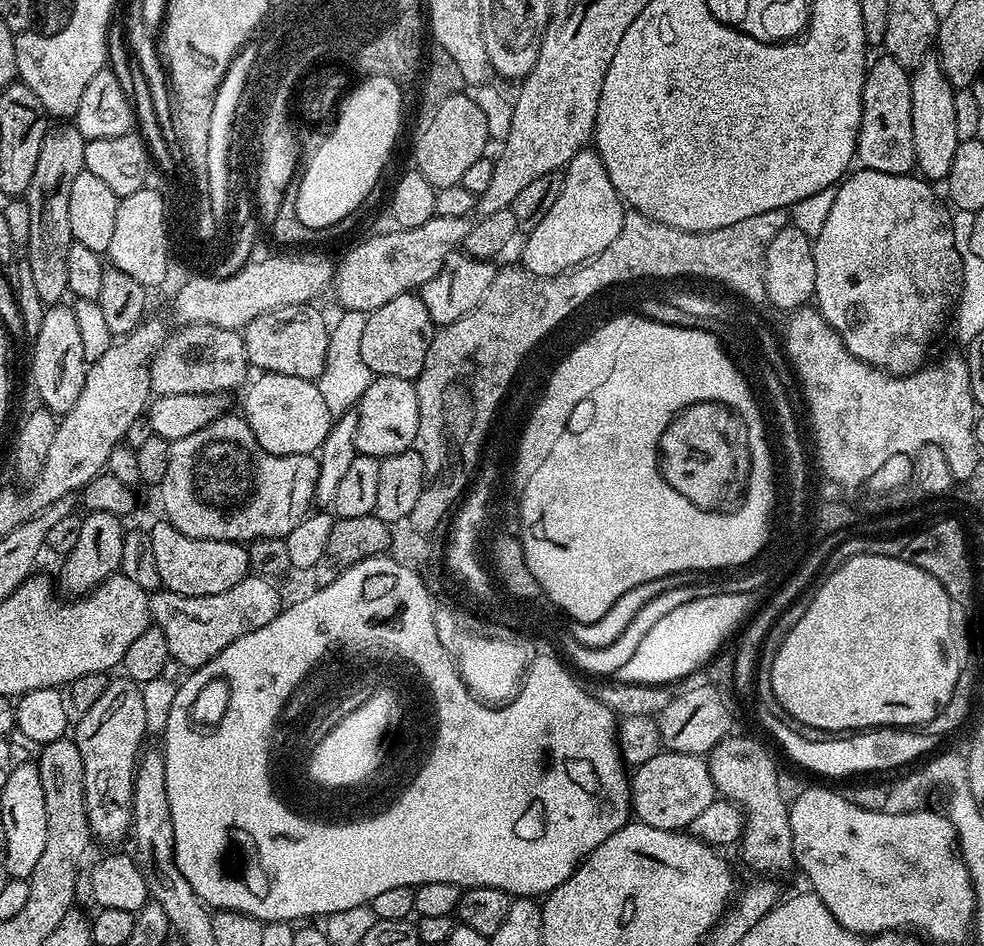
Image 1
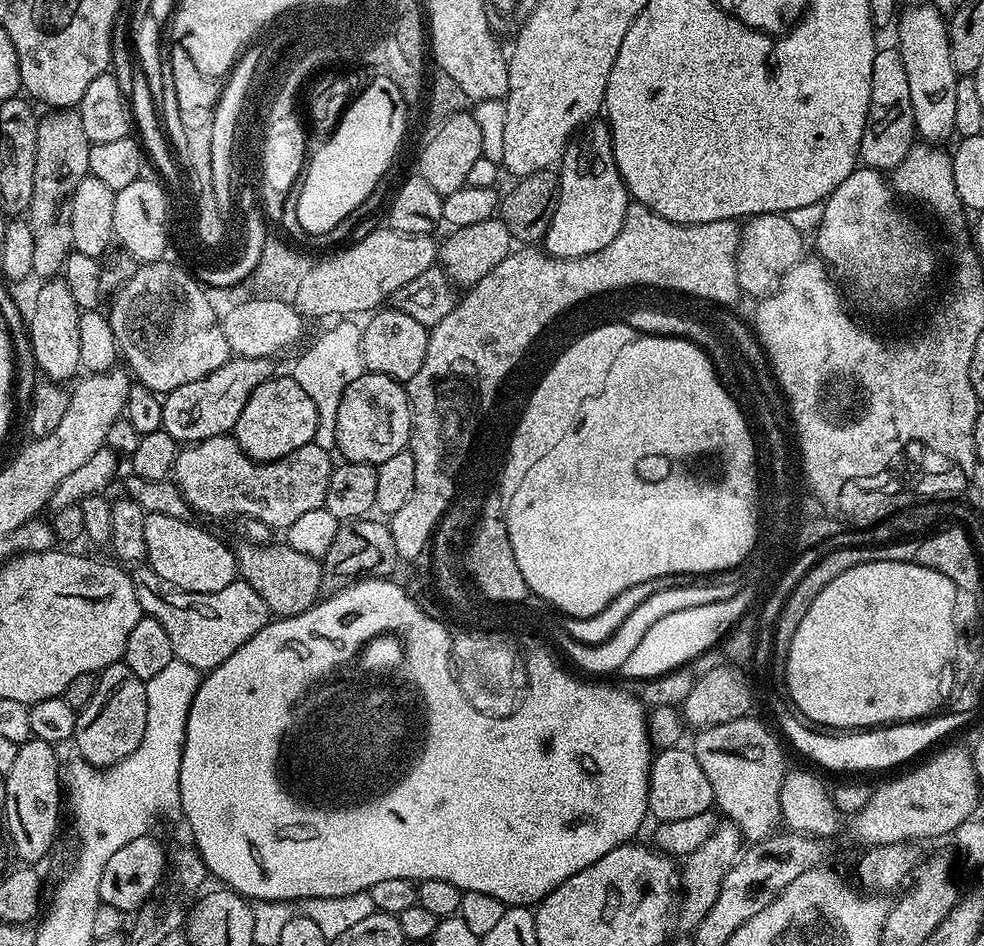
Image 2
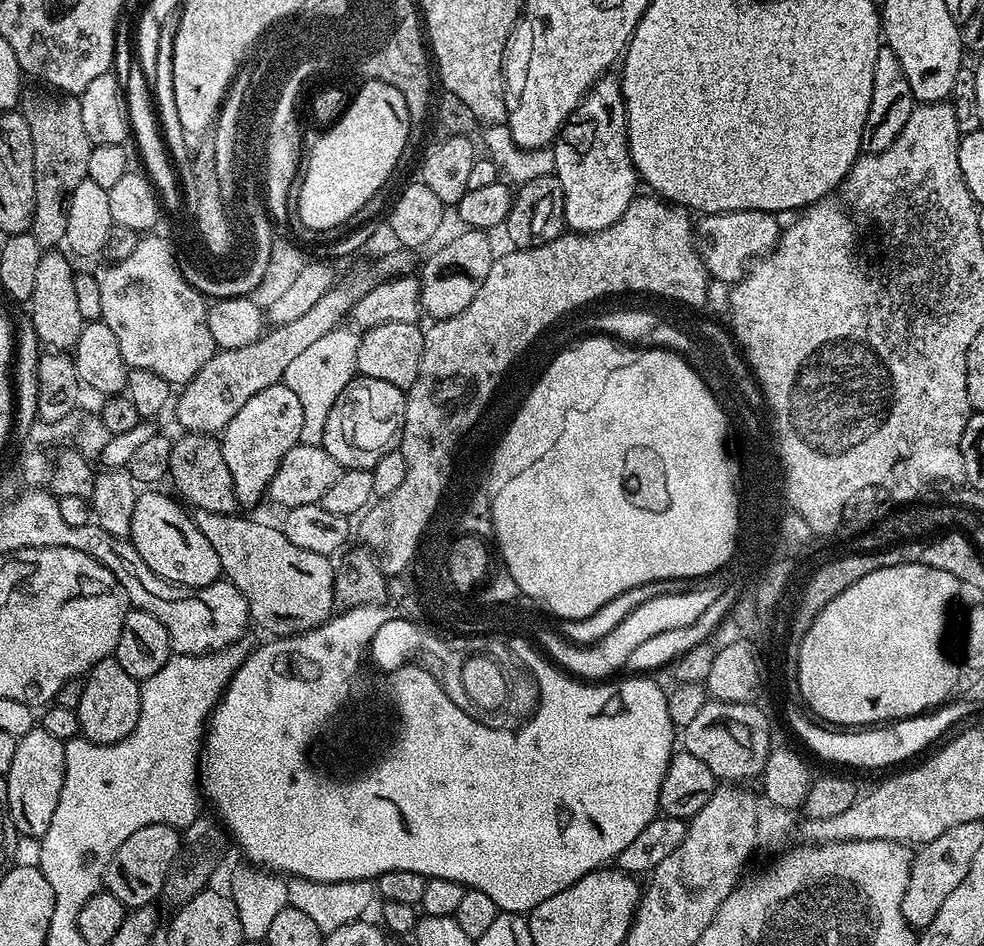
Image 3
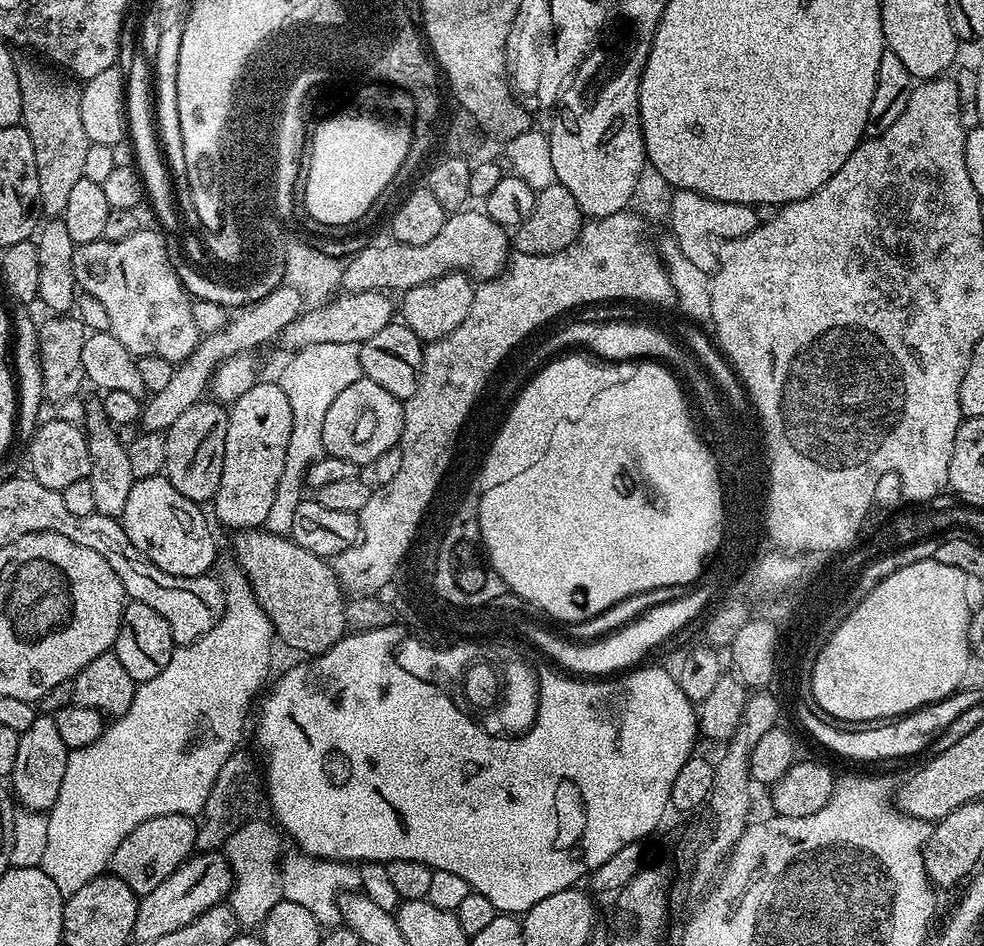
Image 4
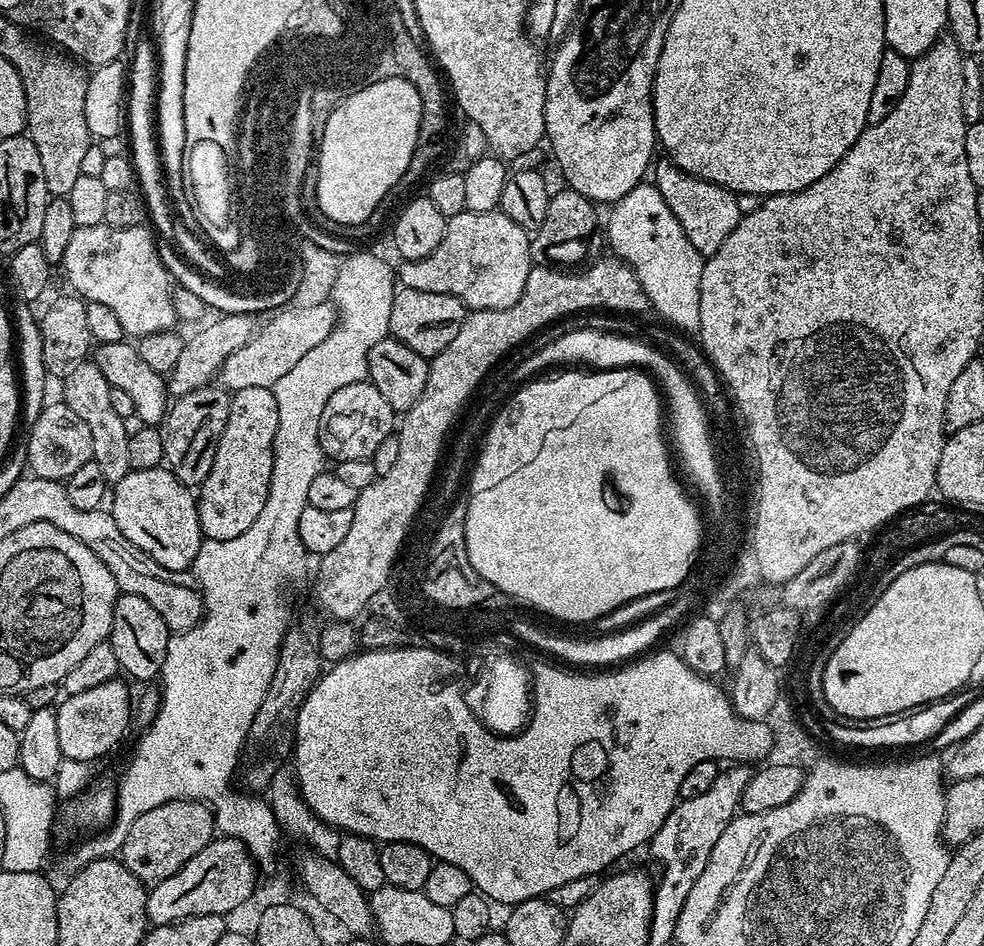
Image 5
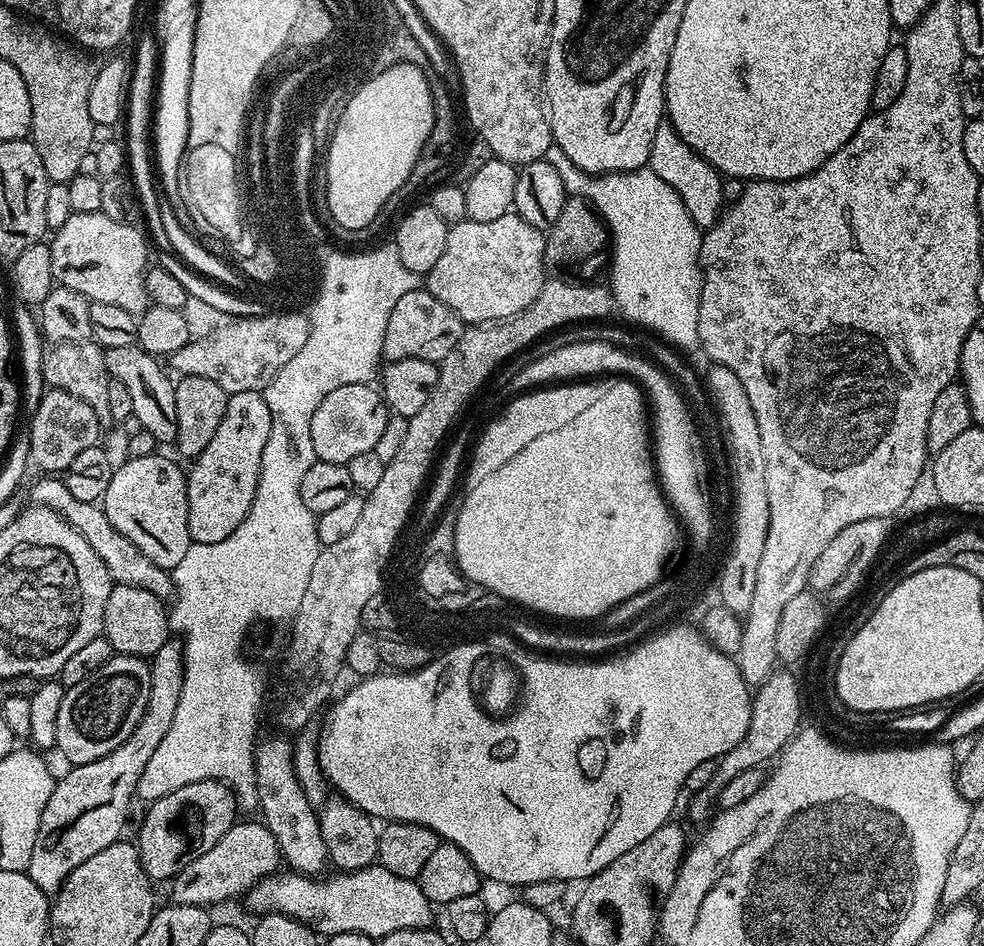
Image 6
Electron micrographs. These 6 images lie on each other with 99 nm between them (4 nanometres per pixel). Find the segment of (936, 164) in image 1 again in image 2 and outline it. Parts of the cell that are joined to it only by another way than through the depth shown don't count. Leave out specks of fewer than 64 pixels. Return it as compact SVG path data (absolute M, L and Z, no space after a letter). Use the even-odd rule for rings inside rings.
M920 4L917 8L908 8L899 13L895 21L898 51L902 58L902 66L906 66L906 78L910 82L910 102L914 106L914 122L916 135L921 141L939 145L949 135L955 133L954 126L954 86L958 73L954 70L954 62L950 62L950 38L948 37L949 21L936 8L928 4Z

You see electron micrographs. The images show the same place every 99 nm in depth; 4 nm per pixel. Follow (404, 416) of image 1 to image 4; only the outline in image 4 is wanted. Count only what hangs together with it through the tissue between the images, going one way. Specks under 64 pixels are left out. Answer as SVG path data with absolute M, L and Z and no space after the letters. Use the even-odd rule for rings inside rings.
M361 379L338 398L326 410L326 422L322 422L322 442L324 451L329 456L337 456L343 460L354 462L357 466L371 466L378 454L386 454L386 450L397 447L404 425L404 405L401 400L394 398L378 386L378 382Z

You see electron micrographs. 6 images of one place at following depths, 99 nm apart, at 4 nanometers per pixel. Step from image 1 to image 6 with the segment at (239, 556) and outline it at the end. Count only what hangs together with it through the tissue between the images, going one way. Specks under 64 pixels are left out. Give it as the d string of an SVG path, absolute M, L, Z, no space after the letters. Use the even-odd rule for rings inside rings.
M160 455L125 459L125 464L113 471L102 507L118 534L126 534L150 562L171 570L193 544L188 521L188 477L183 467Z

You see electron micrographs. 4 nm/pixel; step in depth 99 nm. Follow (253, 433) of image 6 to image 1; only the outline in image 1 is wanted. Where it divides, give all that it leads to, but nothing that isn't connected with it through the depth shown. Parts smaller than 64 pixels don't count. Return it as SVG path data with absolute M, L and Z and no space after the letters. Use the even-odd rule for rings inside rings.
M266 372L257 377L247 385L242 415L250 430L254 430L258 446L270 454L319 453L322 442L326 442L326 434L330 434L334 418L316 383L277 372Z

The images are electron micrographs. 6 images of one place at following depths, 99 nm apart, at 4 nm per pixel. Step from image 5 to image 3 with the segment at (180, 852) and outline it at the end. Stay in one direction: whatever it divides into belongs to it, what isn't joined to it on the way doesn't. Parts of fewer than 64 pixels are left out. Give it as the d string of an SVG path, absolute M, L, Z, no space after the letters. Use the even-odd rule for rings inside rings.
M168 824L142 826L142 830L134 830L134 834L130 834L130 838L126 838L126 842L122 842L122 846L118 846L118 850L110 858L103 887L114 894L114 898L118 898L125 909L152 904L155 896L157 899L163 893L170 866L180 852L181 843L181 833Z

